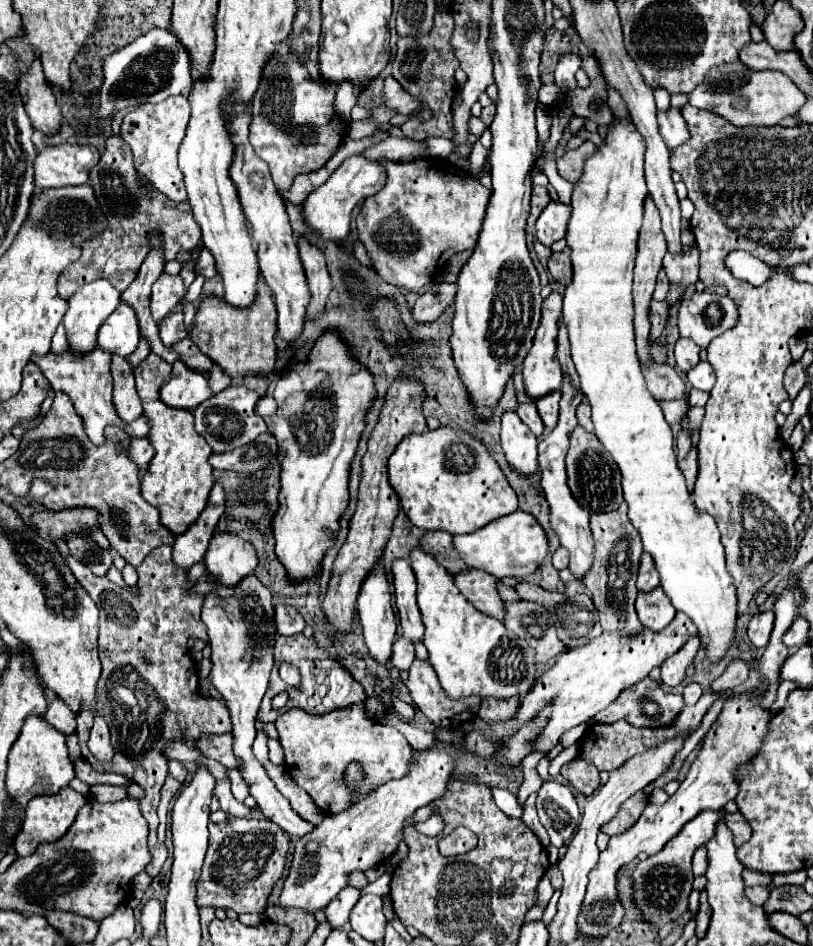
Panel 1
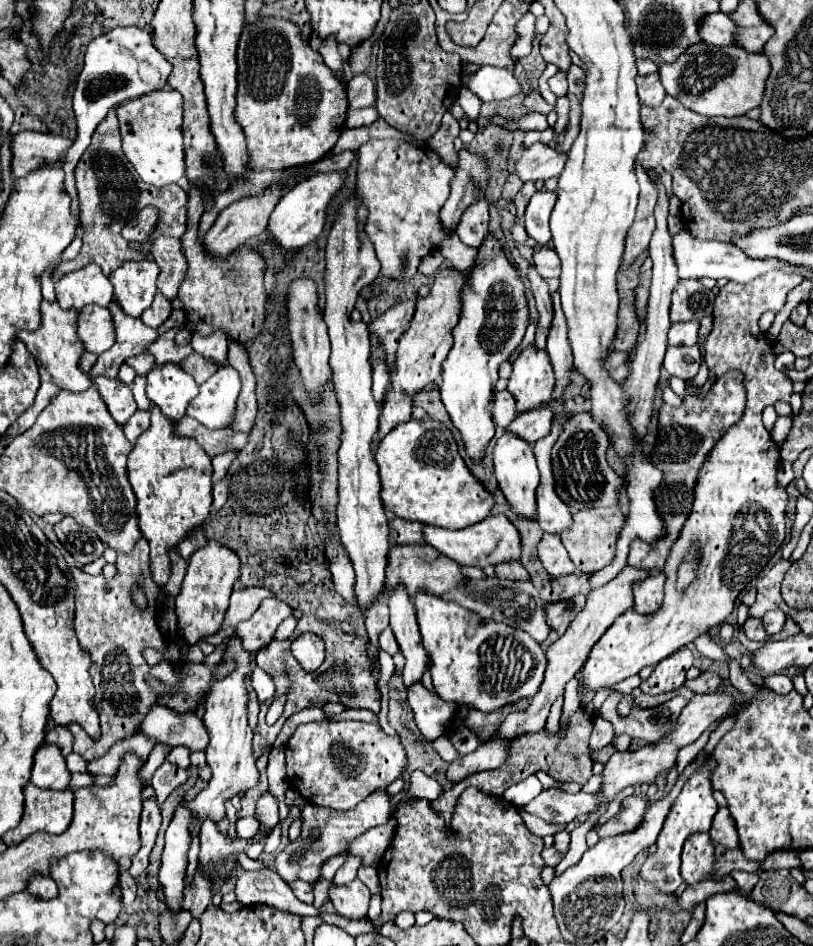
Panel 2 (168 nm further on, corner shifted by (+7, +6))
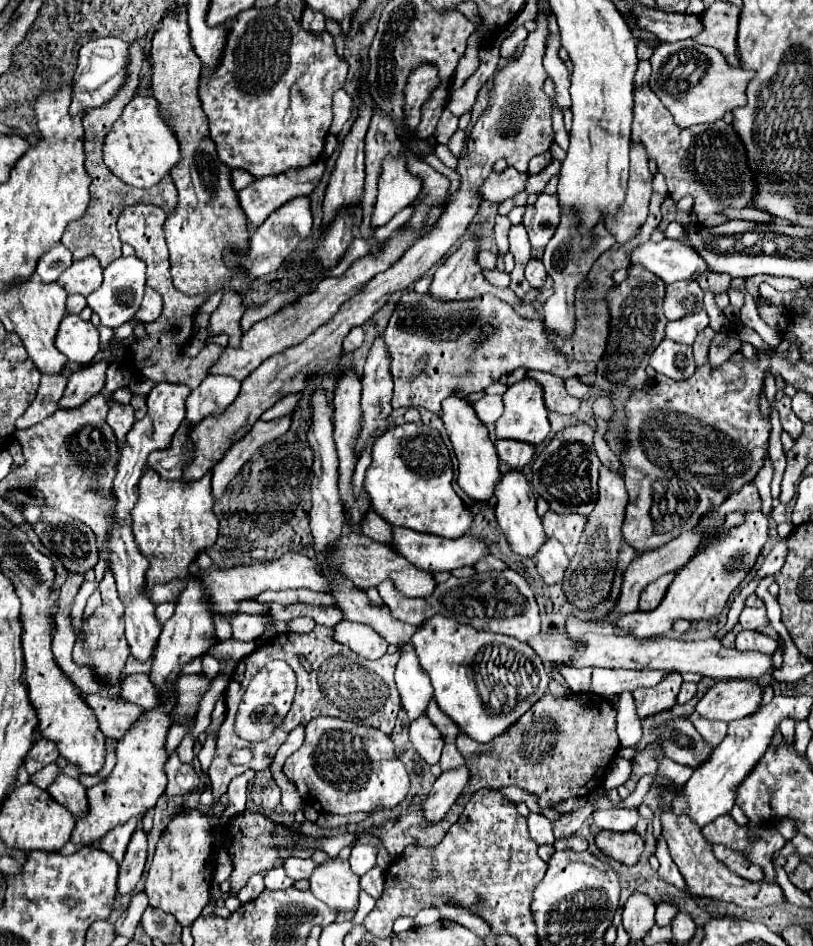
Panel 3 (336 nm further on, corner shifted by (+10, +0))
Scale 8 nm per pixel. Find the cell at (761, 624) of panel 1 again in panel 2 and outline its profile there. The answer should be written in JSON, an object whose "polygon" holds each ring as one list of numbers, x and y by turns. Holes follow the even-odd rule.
{"polygon":[[758,617,746,619,746,623,742,625,742,629,744,629,746,637,752,639,752,641,764,641,768,637,768,633,766,633,766,629,762,625,762,619,758,619]]}

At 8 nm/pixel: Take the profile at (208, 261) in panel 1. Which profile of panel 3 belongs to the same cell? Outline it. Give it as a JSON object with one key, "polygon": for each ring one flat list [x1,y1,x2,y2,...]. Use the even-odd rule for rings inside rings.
{"polygon":[[311,163,307,167,299,167,299,169,289,169,289,171,283,171,281,175,273,175,273,177,261,177,261,179,255,179,249,187,241,189,239,191,239,201,241,201,241,207,249,219,249,223,253,227,259,227,275,209,279,209,281,205,285,205,287,201,295,199,295,197,301,197,301,195,309,195,317,181,321,181,323,177,323,169,325,165,323,163]]}

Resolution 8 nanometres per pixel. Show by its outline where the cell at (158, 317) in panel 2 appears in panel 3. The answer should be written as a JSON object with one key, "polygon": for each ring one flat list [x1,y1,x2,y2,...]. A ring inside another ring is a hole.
{"polygon":[[145,287,145,297,143,297,143,301,141,301,139,311,135,313,135,319,139,319,141,323,155,321,155,319,161,315,161,309,163,309,161,295,159,295,157,291,153,291,151,287]]}

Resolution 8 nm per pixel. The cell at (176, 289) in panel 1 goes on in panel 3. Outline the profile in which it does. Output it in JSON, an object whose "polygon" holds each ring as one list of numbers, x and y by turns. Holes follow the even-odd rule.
{"polygon":[[119,257,109,267,103,269,103,283,99,289,87,295,87,305,97,313,107,327,119,327,135,317,137,307,141,307,145,291,145,263,137,257]]}

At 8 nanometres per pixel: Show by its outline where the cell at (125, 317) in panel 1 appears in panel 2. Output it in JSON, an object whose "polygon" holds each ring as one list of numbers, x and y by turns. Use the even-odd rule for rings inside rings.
{"polygon":[[88,305,88,309,78,315,78,333,86,351,96,355,108,351,116,343,114,321,106,307]]}

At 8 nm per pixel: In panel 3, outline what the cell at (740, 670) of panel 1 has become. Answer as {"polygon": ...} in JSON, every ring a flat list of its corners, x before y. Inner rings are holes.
{"polygon":[[683,683,683,685,681,685,681,691,679,691,679,695,677,695,677,703,679,703,679,705,687,703,695,693,697,693,697,685,695,685,695,683]]}

